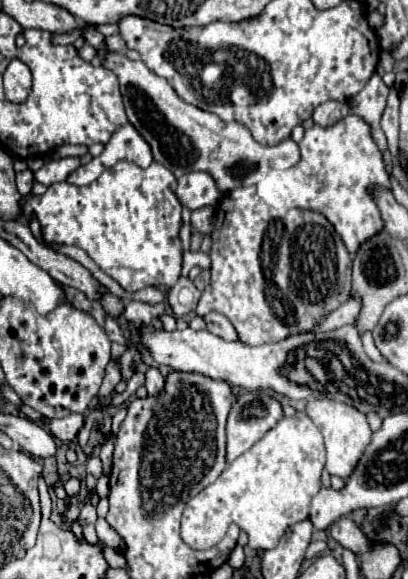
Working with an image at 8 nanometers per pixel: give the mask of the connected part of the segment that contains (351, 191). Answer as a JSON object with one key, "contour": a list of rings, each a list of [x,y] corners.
{"contour":[[[347,115],[343,117],[343,121],[337,121],[329,127],[313,125],[305,131],[299,149],[301,159],[297,165],[283,171],[273,168],[269,173],[261,168],[253,175],[253,185],[243,187],[255,187],[259,203],[263,203],[265,207],[296,207],[325,215],[343,239],[347,251],[355,255],[363,241],[383,231],[383,217],[379,213],[379,207],[375,205],[375,197],[371,197],[369,193],[369,187],[383,185],[391,189],[383,151],[373,141],[371,125],[357,115]]]}

